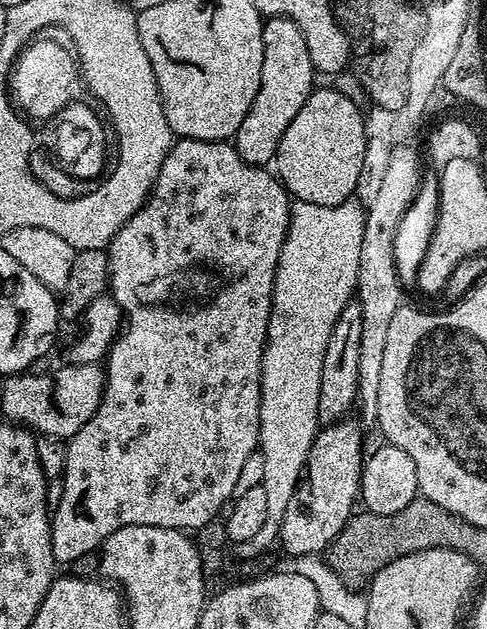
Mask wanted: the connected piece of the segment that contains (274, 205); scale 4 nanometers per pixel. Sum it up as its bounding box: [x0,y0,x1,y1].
[50,138,292,565]

